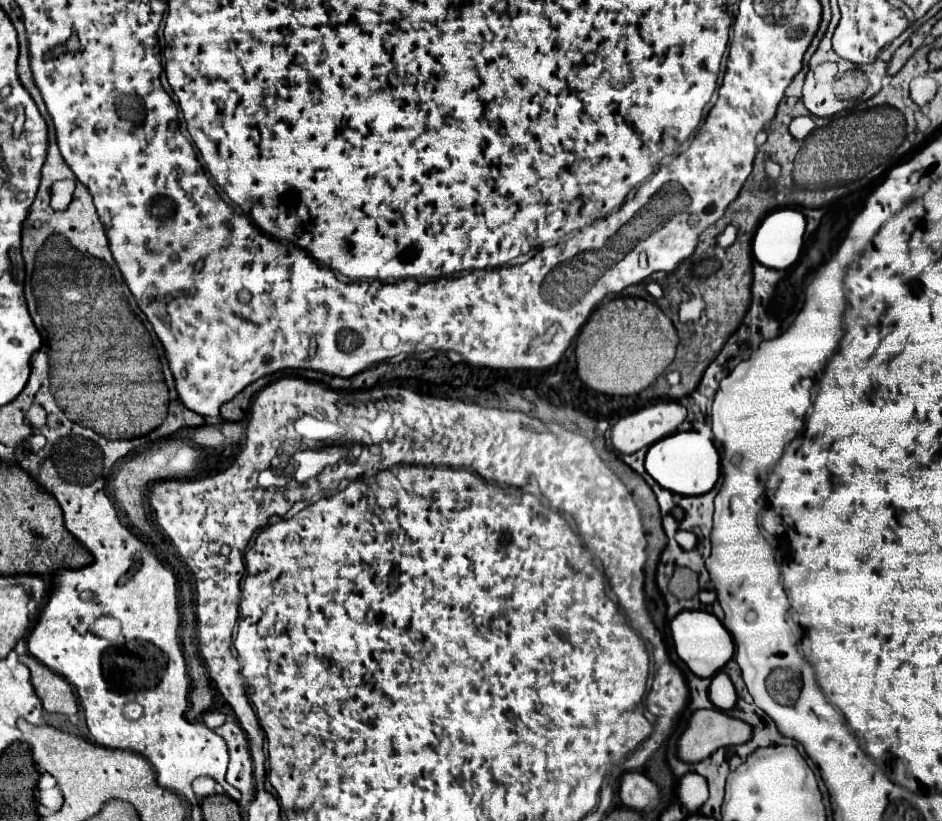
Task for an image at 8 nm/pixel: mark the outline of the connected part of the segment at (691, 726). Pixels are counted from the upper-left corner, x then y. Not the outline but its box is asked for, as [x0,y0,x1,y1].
[679,708,751,758]

